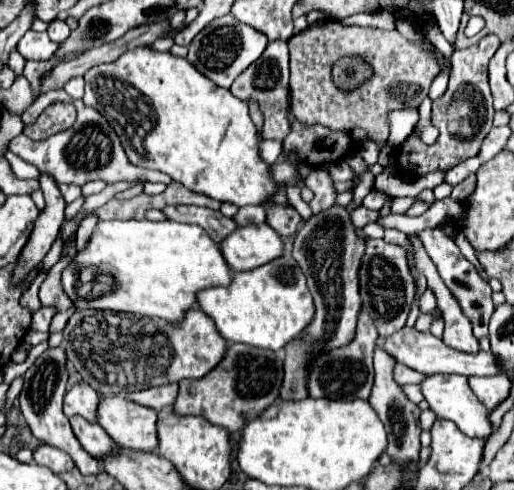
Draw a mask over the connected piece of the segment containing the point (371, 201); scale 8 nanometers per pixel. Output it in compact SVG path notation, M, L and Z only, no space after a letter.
M378 191L378 193L368 193L368 195L364 197L362 205L368 207L368 209L372 209L372 211L378 211L378 209L382 207L382 201L386 201L386 193Z

